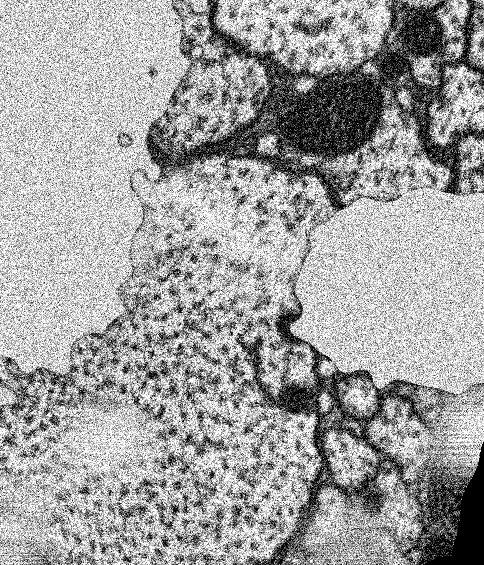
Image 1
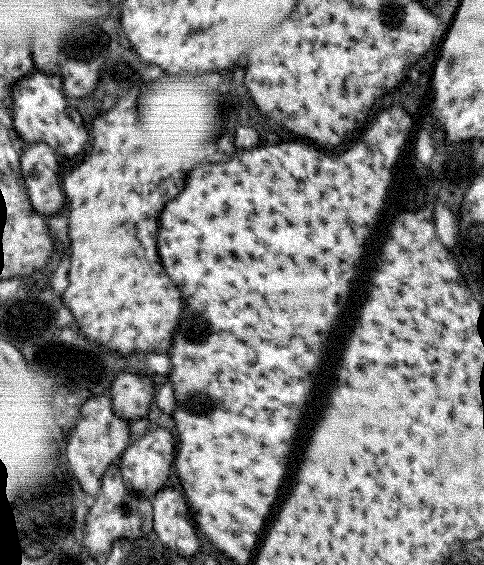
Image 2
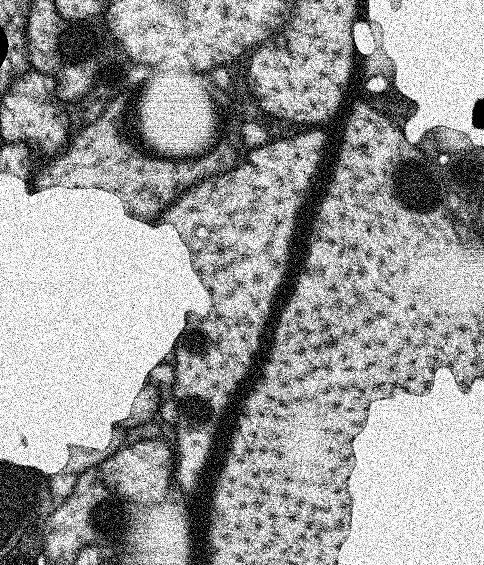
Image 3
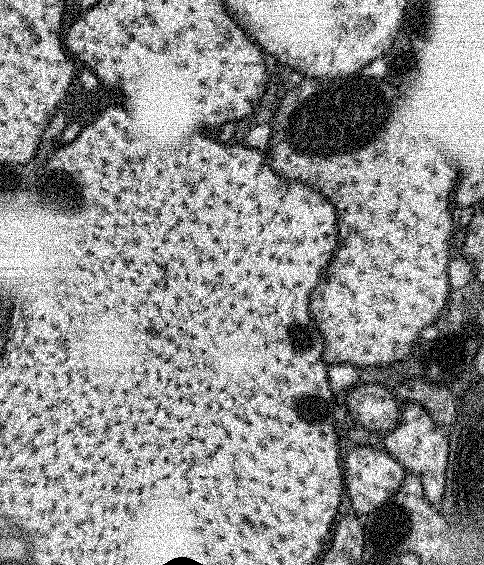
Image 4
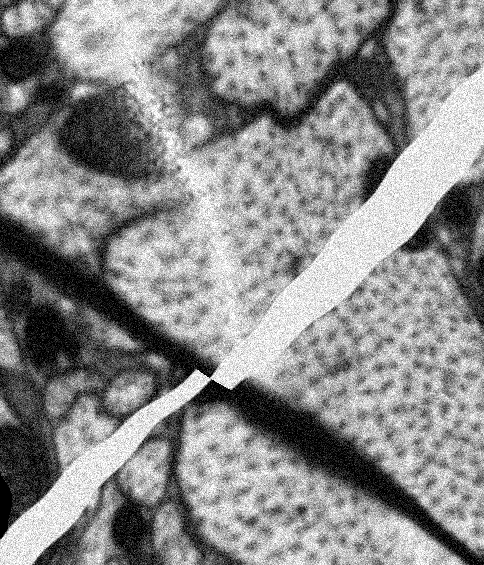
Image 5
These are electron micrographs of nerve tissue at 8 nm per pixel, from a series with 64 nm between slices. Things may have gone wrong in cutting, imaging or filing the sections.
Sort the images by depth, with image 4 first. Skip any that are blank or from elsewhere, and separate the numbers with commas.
4, 5, 3, 1, 2

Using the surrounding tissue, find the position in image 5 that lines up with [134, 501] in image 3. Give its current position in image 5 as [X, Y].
[143, 503]

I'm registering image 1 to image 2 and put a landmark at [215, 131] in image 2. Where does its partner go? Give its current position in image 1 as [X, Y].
[299, 138]

